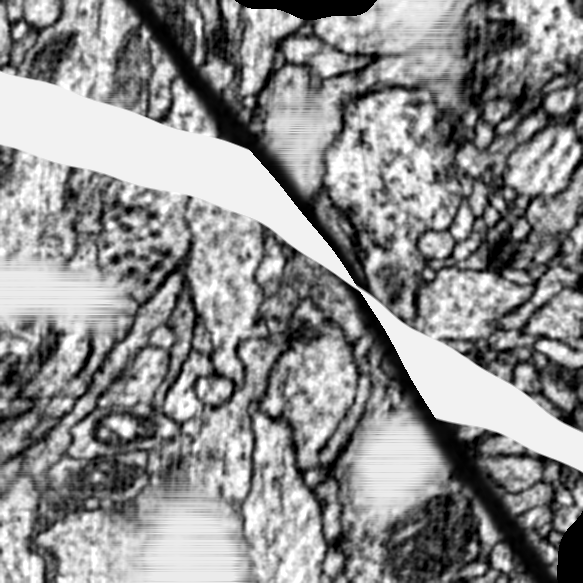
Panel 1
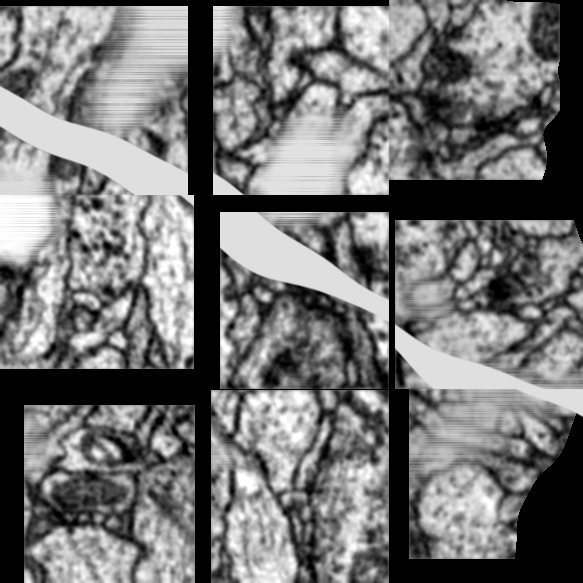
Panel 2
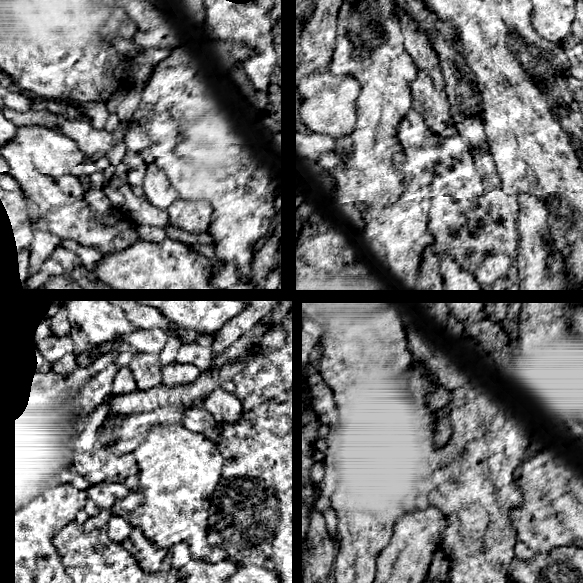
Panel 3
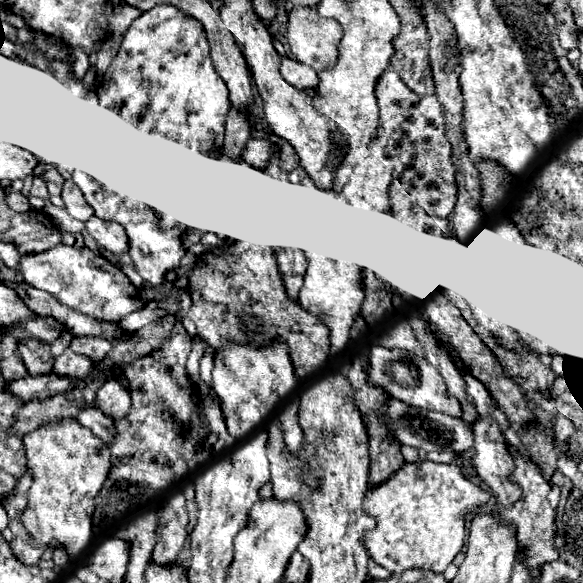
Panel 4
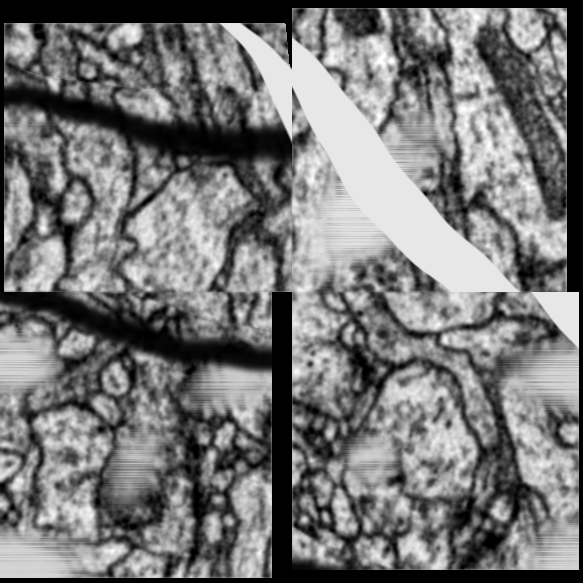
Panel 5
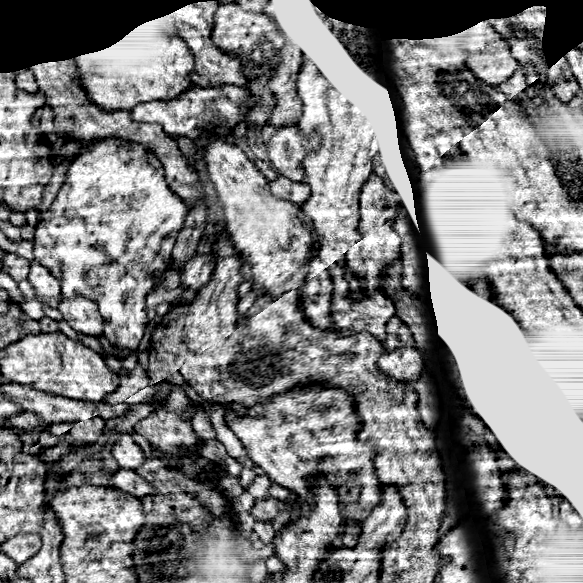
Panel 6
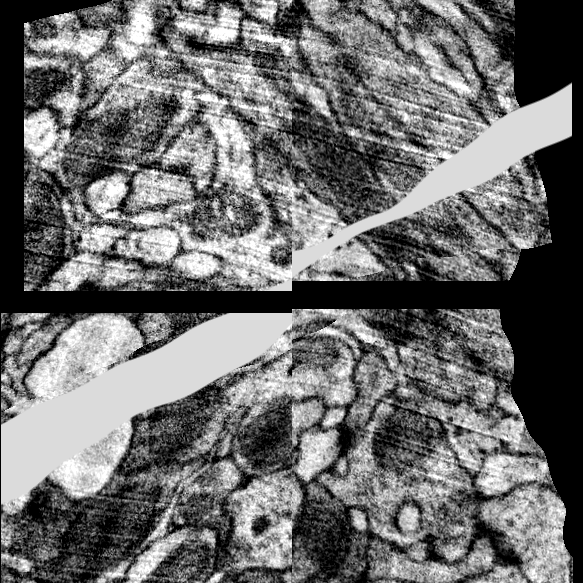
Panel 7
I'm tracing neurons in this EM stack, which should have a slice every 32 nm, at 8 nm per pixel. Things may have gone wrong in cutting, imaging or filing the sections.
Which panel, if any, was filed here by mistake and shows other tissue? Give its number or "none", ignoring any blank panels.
7

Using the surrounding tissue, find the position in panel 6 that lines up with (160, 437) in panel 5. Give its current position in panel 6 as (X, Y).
(191, 495)

